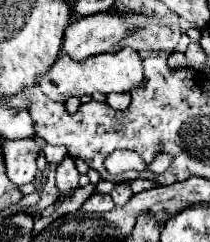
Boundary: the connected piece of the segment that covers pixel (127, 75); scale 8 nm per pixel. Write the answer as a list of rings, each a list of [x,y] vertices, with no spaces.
[[[121,48],[117,52],[89,56],[81,62],[65,54],[59,54],[59,58],[51,64],[51,68],[41,78],[37,78],[37,86],[43,90],[43,94],[59,102],[65,102],[71,96],[77,96],[77,98],[91,96],[93,92],[101,92],[101,94],[129,92],[141,86],[141,82],[143,82],[143,66],[141,66],[139,54],[133,48]]]

